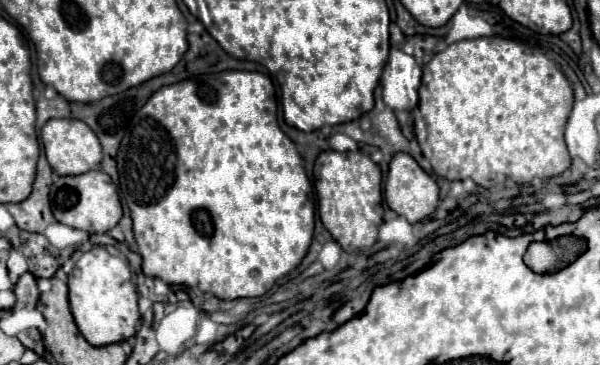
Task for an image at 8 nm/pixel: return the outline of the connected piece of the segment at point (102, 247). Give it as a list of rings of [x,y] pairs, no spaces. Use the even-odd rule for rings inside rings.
[[[107,233],[92,236],[96,240],[92,243],[93,248],[85,251],[68,275],[69,302],[77,328],[85,340],[93,346],[109,346],[135,336],[139,322],[137,290],[131,282],[130,266],[118,249],[118,242]]]

